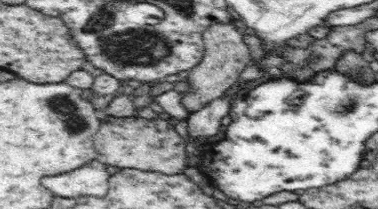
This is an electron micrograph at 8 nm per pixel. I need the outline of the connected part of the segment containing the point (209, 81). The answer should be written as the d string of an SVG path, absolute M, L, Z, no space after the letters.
M217 23L211 25L203 33L204 57L201 63L183 75L183 80L189 83L190 89L183 92L182 105L190 114L200 110L203 106L223 97L243 73L251 65L252 57L249 47L243 41L244 31L235 27L234 23Z

